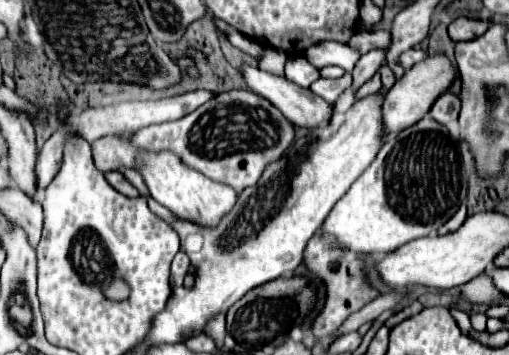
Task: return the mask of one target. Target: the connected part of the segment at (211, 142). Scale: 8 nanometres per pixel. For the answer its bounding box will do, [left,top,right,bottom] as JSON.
[92,90,292,194]

